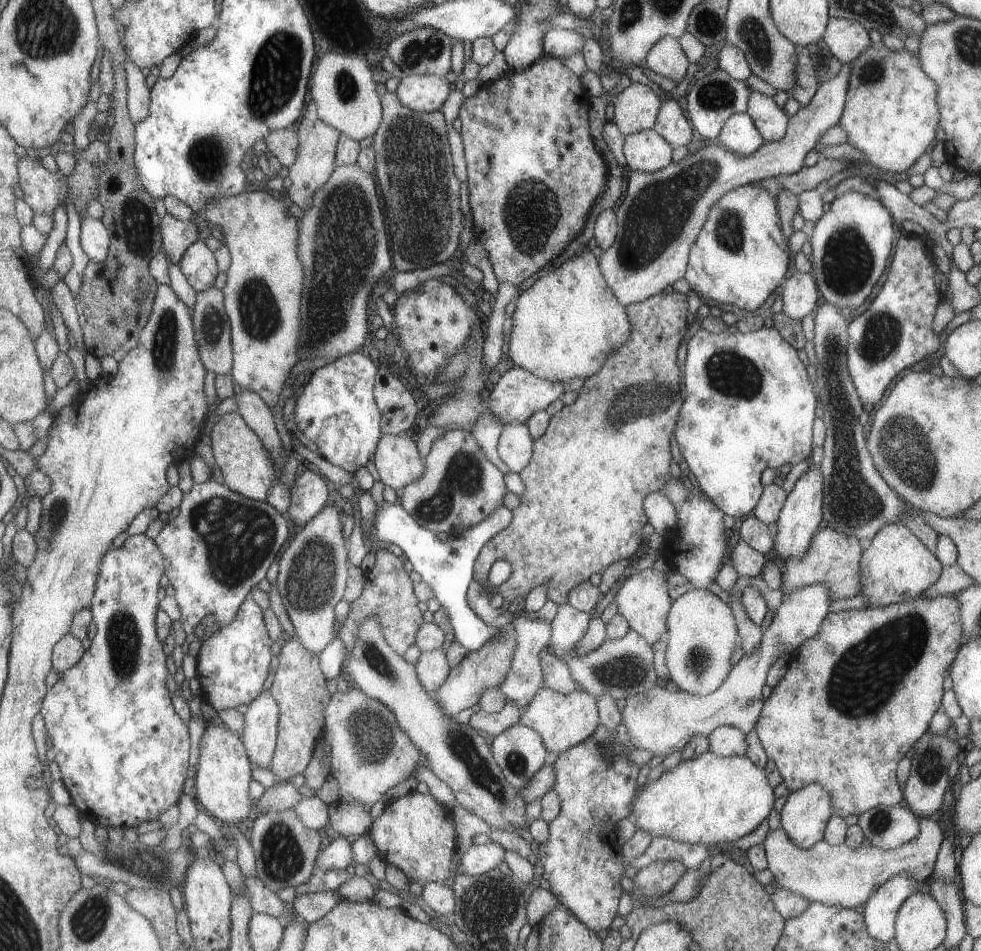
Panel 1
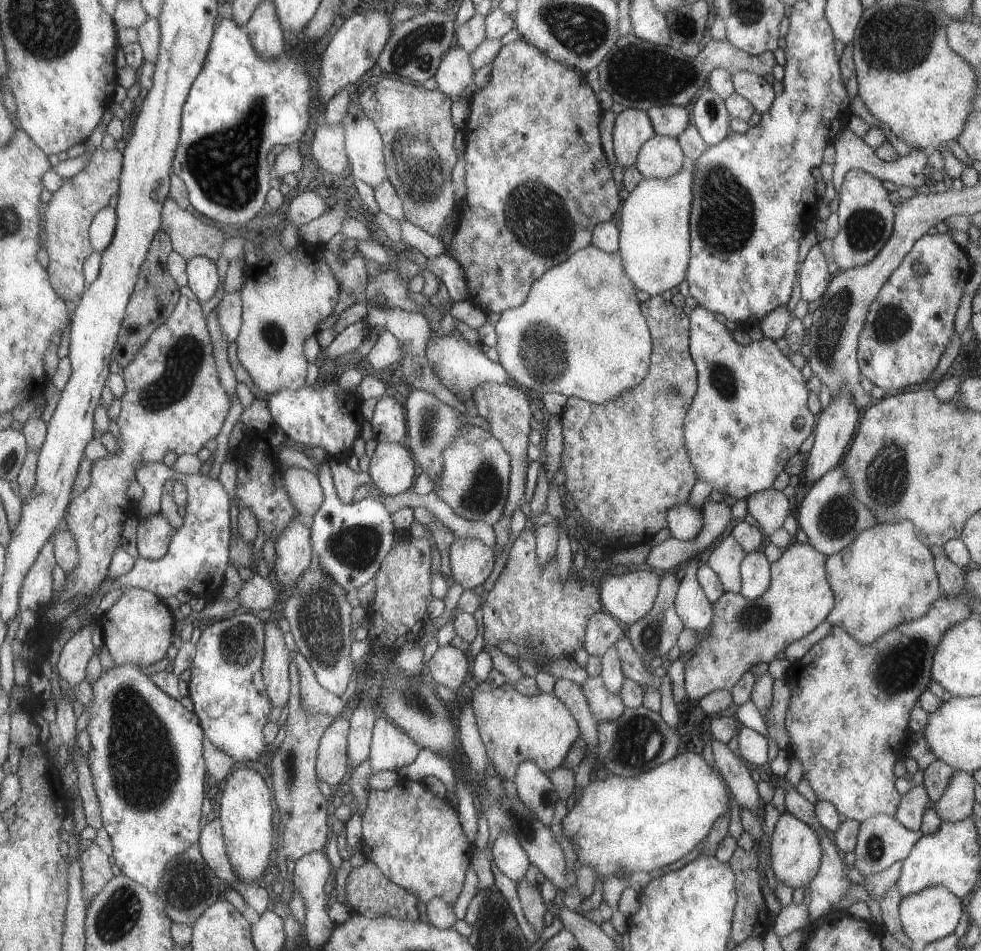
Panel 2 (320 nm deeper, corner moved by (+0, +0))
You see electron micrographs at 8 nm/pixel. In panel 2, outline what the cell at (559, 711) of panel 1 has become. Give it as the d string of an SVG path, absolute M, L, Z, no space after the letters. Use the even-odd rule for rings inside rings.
M482 682L474 691L474 708L478 717L480 735L485 743L490 758L489 769L501 776L503 780L509 778L513 781L518 768L526 761L533 761L539 770L549 773L562 765L568 750L572 748L573 741L579 737L579 726L575 716L555 695L550 693L537 693L533 696L521 694L513 684L504 682L500 687L493 687L490 683Z

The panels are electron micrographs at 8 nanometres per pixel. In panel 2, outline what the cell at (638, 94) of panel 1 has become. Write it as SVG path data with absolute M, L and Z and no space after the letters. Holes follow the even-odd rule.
M625 109L615 114L612 149L621 170L633 167L641 145L655 134L648 114L639 109Z

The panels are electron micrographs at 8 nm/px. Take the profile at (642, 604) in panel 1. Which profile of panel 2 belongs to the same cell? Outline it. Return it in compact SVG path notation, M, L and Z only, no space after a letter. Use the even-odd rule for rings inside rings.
M649 570L603 575L599 590L602 608L619 622L632 625L651 610L659 582Z

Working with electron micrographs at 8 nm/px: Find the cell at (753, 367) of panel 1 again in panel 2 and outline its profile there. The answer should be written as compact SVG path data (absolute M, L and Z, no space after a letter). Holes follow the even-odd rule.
M696 305L689 313L689 324L692 326L692 340L689 341L688 350L692 354L692 361L696 365L696 394L692 398L691 408L684 416L684 443L687 447L688 457L691 459L693 470L697 473L698 480L712 486L712 489L718 490L723 488L727 495L737 499L747 498L751 494L773 486L773 482L777 482L777 478L781 478L781 474L785 474L785 464L787 460L797 452L799 444L809 436L809 432L813 432L813 424L815 424L815 416L808 409L807 388L805 388L805 380L801 378L799 369L795 370L789 360L779 352L779 348L775 346L775 341L763 337L763 340L753 341L749 345L742 346L733 340L731 332L713 318L713 313L709 312L701 305Z

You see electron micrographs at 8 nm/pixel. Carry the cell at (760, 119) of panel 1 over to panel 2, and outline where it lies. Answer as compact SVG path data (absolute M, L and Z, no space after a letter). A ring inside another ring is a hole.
M735 71L731 76L735 92L752 103L758 114L767 112L778 87L769 85L762 76L749 71Z

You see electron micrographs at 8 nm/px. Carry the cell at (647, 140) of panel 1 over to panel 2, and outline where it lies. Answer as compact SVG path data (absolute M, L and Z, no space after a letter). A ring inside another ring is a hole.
M654 134L641 145L634 167L645 179L666 179L682 167L681 160L679 139Z

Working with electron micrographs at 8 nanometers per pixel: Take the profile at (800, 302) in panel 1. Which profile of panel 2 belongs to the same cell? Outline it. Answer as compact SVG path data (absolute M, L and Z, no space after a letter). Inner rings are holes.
M816 243L809 248L805 259L801 262L799 277L800 298L806 303L817 300L826 292L830 277L824 254L821 247Z

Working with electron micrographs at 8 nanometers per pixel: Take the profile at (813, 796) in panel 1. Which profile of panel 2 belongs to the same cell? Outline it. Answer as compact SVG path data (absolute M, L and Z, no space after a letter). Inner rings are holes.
M789 812L779 815L769 843L770 868L776 880L780 880L793 889L806 888L809 881L812 881L817 874L817 866L820 866L819 856L822 856L822 850L819 850L819 845L819 836L813 828L795 818Z

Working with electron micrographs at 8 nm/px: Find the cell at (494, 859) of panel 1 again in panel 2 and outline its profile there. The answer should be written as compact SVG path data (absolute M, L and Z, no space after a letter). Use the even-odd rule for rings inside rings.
M503 831L493 844L492 856L496 866L511 881L518 884L525 880L530 856L515 833Z

